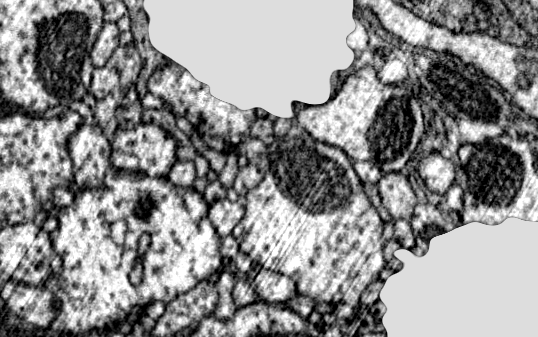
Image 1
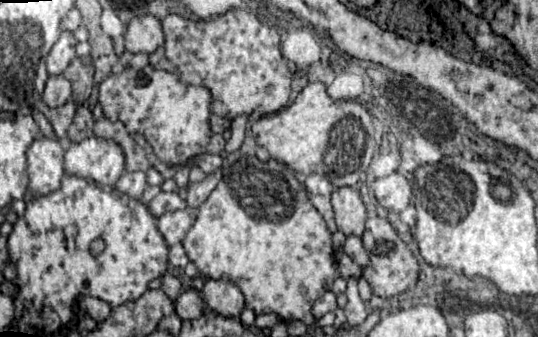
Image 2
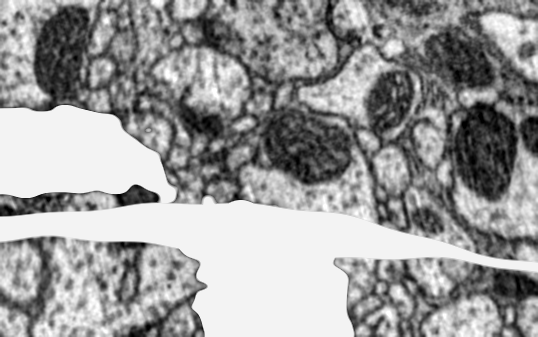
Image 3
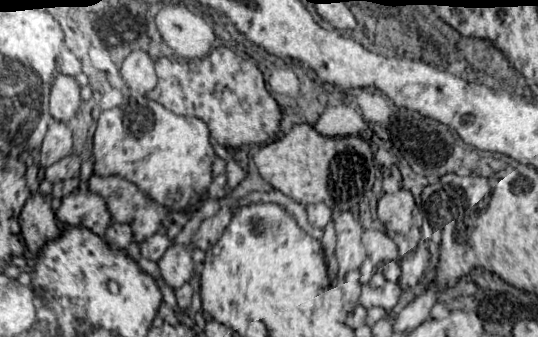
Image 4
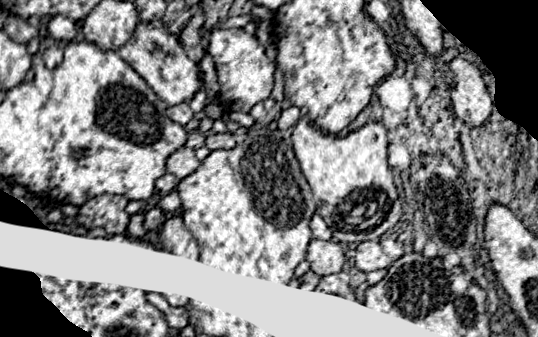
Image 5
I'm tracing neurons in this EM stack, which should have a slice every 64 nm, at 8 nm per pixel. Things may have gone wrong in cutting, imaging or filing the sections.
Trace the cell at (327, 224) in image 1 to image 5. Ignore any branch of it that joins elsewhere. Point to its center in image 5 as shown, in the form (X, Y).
(246, 208)

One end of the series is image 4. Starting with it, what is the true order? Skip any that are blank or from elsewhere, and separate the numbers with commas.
4, 2, 1, 3, 5

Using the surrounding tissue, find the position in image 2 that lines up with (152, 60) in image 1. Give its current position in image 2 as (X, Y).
(106, 68)

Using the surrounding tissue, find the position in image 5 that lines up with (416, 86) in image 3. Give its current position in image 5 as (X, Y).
(394, 219)

